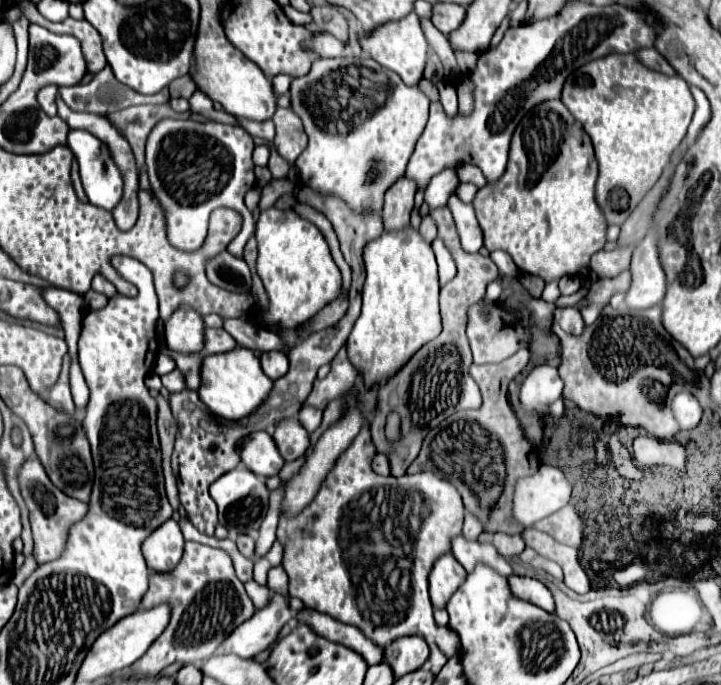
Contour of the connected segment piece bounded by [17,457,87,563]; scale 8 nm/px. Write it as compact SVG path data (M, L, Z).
M29 457L19 469L19 489L25 499L25 505L29 509L29 519L31 519L31 529L33 529L33 539L35 539L35 555L39 563L53 561L61 555L65 541L67 541L67 531L71 523L79 521L87 513L87 503L81 503L73 497L67 497L63 491L59 491L47 477L43 465L39 463L37 457Z

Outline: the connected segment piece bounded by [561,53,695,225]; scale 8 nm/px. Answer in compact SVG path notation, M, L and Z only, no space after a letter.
M611 53L569 75L561 101L593 141L599 165L597 205L609 223L621 225L659 181L665 165L671 161L671 153L687 133L695 111L689 85L679 75L669 77L645 69L637 55Z

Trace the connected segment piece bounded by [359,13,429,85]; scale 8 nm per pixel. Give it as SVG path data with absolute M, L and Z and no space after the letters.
M409 13L401 21L389 21L385 25L379 25L377 29L373 29L373 33L363 35L359 39L359 45L365 53L369 53L385 69L395 71L405 81L405 85L417 85L417 81L423 77L429 45L427 45L423 31L421 31L419 17L415 13Z

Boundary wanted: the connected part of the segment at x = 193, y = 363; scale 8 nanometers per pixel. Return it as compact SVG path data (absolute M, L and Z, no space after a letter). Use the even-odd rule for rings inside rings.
M163 347L163 353L171 355L177 363L177 369L185 375L185 389L189 391L197 391L199 389L199 383L201 383L201 361L203 361L203 355L201 353L195 353L195 355L181 355L181 353L171 353L167 347Z

